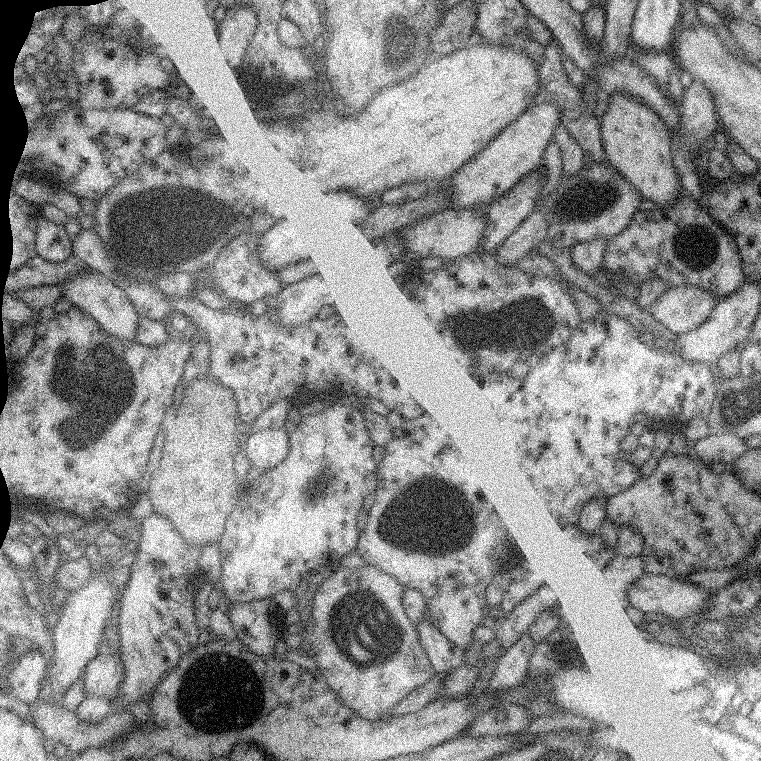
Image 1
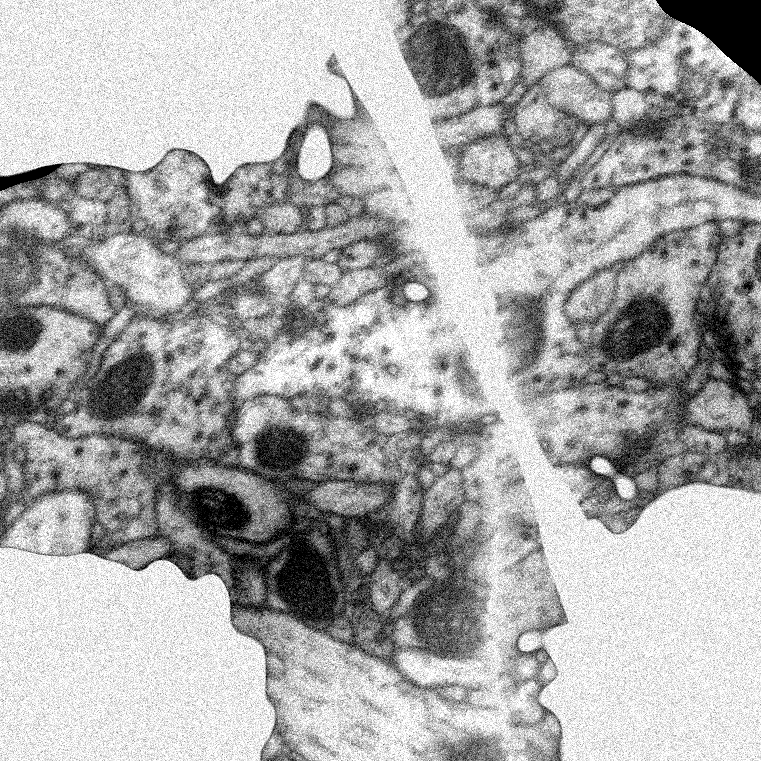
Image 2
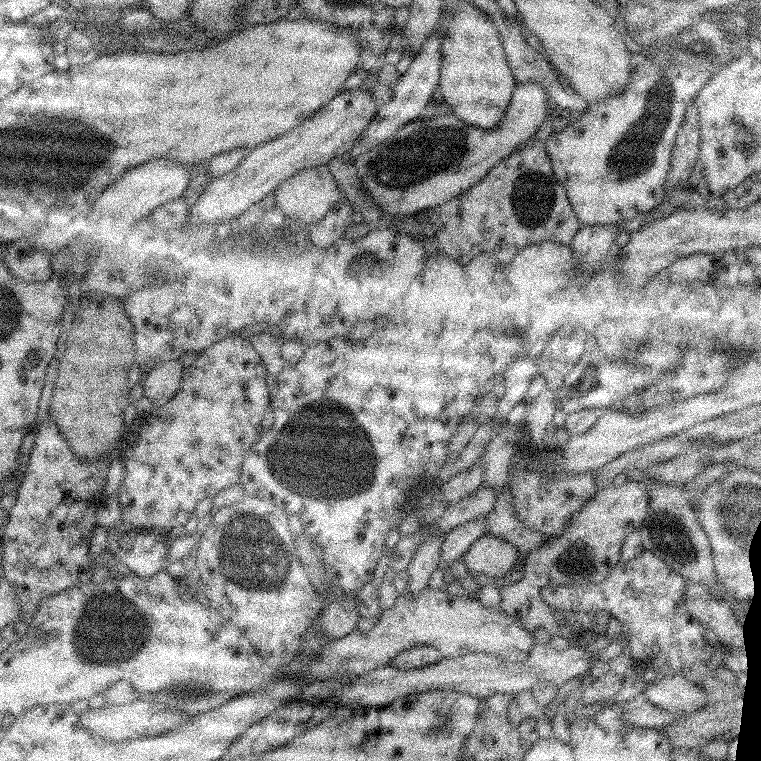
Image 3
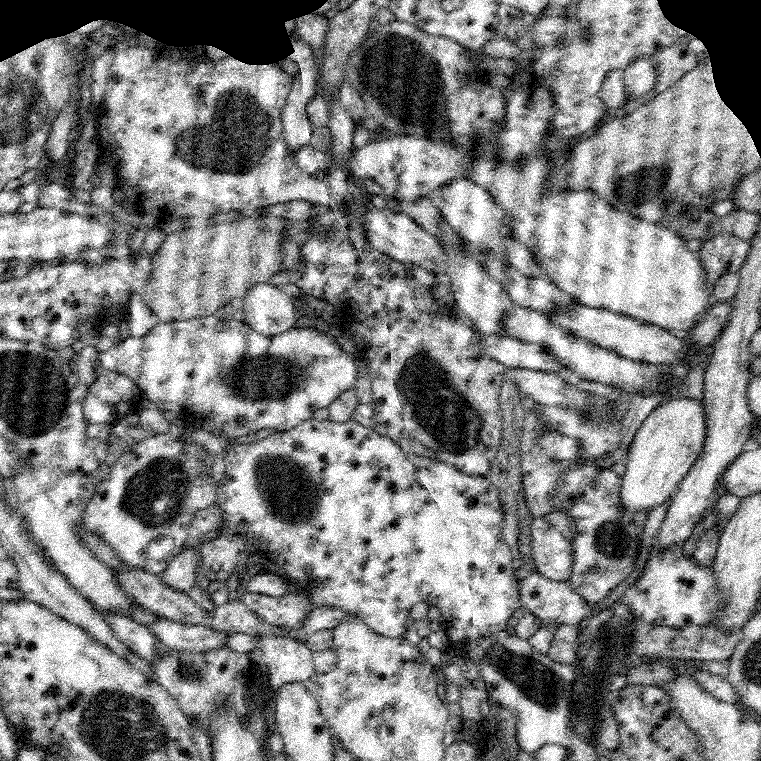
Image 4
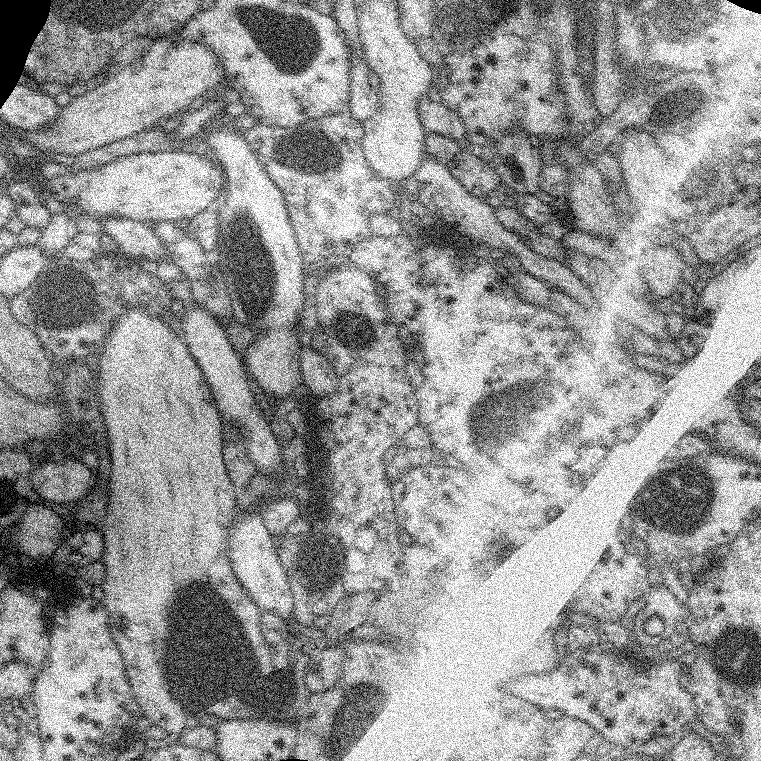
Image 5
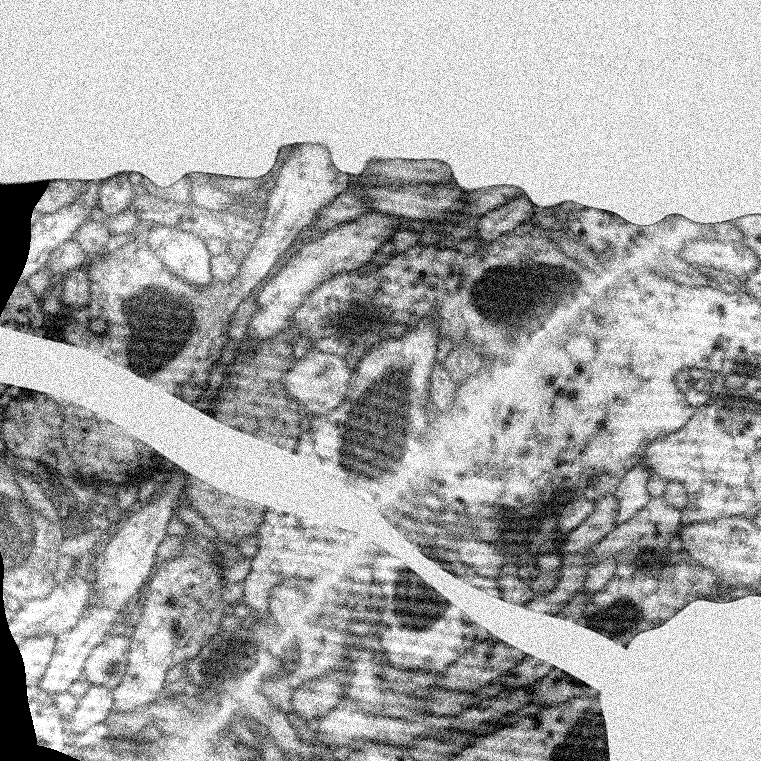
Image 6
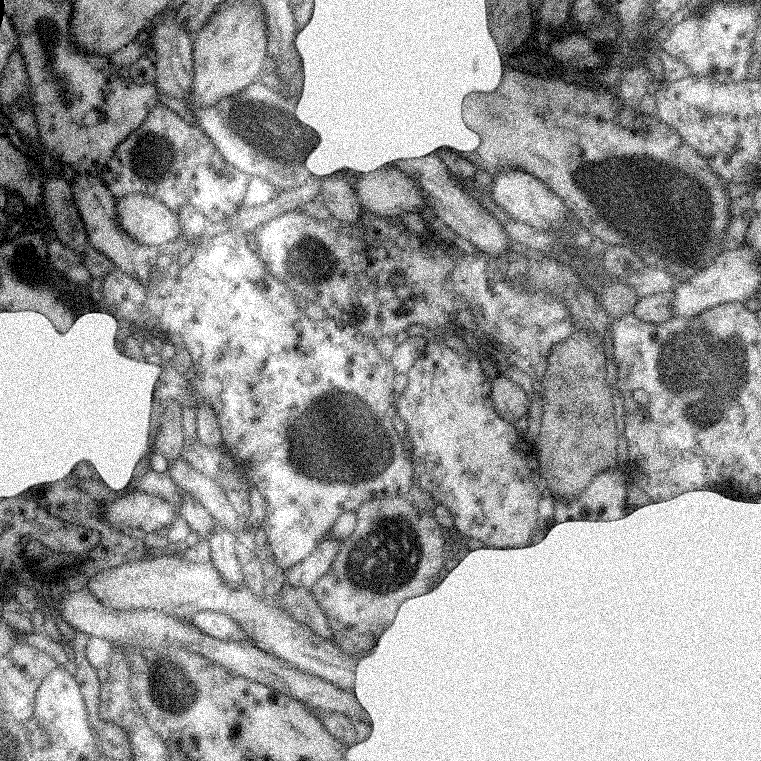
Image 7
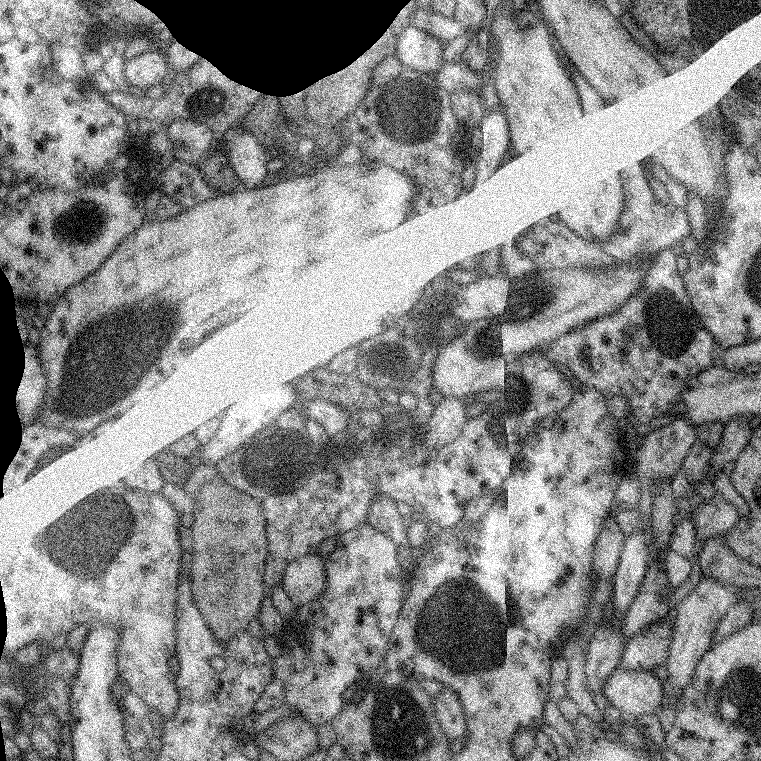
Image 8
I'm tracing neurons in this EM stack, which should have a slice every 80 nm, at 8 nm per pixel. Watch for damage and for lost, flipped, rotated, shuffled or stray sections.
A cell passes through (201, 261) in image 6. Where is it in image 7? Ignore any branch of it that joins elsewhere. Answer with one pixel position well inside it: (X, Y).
(734, 275)

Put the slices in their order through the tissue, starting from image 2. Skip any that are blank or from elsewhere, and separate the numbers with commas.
2, 8, 5, 3, 7, 1, 4, 6

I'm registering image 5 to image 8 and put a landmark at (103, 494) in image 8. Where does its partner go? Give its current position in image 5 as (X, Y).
(337, 713)

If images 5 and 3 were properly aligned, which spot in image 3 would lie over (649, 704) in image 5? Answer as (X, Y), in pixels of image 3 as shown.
(51, 548)

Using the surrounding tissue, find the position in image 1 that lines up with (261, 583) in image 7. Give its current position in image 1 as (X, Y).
(481, 670)

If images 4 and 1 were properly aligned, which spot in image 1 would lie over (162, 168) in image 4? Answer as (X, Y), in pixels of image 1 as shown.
(83, 472)

